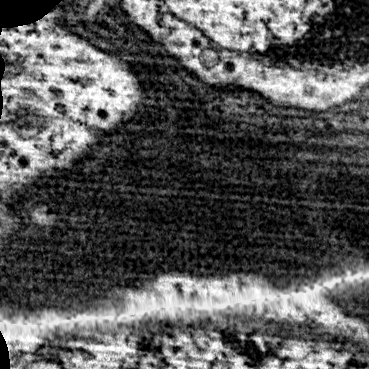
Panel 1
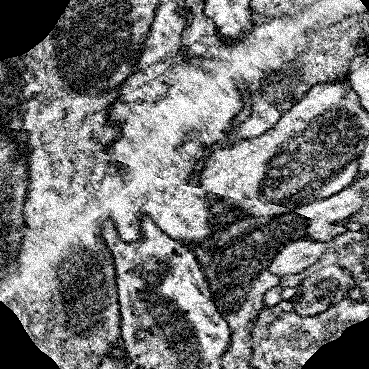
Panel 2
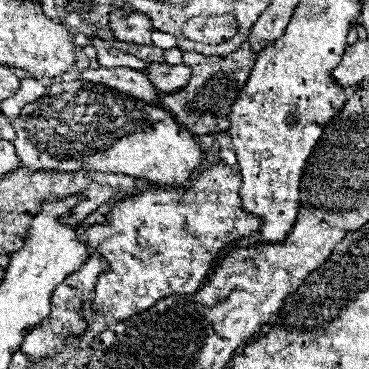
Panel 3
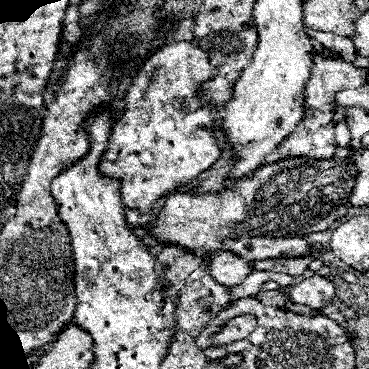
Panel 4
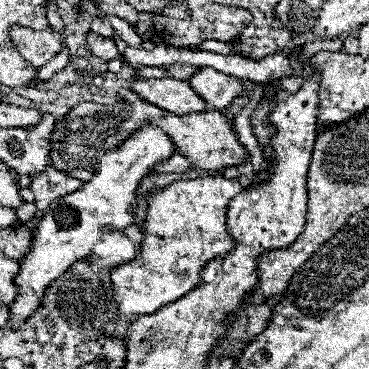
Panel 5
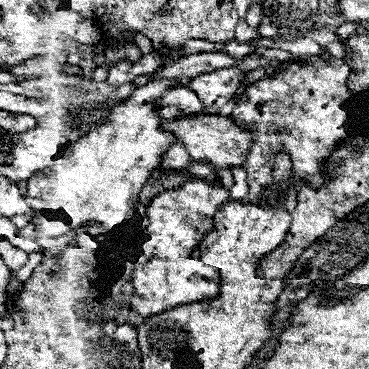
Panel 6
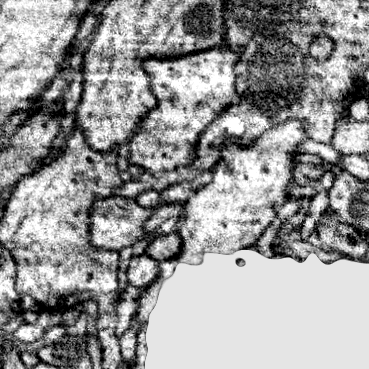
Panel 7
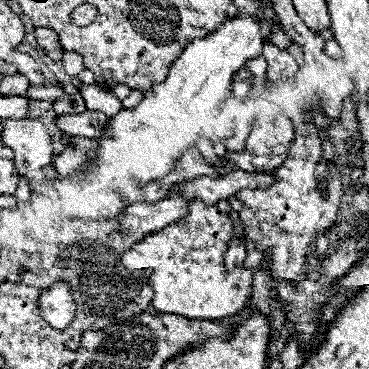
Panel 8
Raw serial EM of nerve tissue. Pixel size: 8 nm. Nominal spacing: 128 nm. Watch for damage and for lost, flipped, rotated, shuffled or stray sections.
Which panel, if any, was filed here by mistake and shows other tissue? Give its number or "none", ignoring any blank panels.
1

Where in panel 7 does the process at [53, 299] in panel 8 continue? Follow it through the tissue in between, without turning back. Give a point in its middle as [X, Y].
[320, 47]

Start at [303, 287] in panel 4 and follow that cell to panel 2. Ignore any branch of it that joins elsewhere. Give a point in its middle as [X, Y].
[326, 286]

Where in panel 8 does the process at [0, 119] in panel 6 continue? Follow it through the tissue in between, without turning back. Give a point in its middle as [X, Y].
[29, 138]

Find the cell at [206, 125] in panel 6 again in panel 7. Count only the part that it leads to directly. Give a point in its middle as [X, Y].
[115, 221]

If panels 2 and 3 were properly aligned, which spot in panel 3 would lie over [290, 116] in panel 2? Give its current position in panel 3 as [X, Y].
[61, 168]

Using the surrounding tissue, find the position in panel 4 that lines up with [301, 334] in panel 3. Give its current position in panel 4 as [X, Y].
[10, 102]

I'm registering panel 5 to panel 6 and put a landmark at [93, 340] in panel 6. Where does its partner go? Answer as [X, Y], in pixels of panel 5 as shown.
[82, 355]

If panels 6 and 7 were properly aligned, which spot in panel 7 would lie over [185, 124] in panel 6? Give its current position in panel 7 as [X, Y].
[173, 235]

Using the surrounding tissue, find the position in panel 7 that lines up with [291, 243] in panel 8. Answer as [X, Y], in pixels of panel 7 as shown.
[68, 129]

